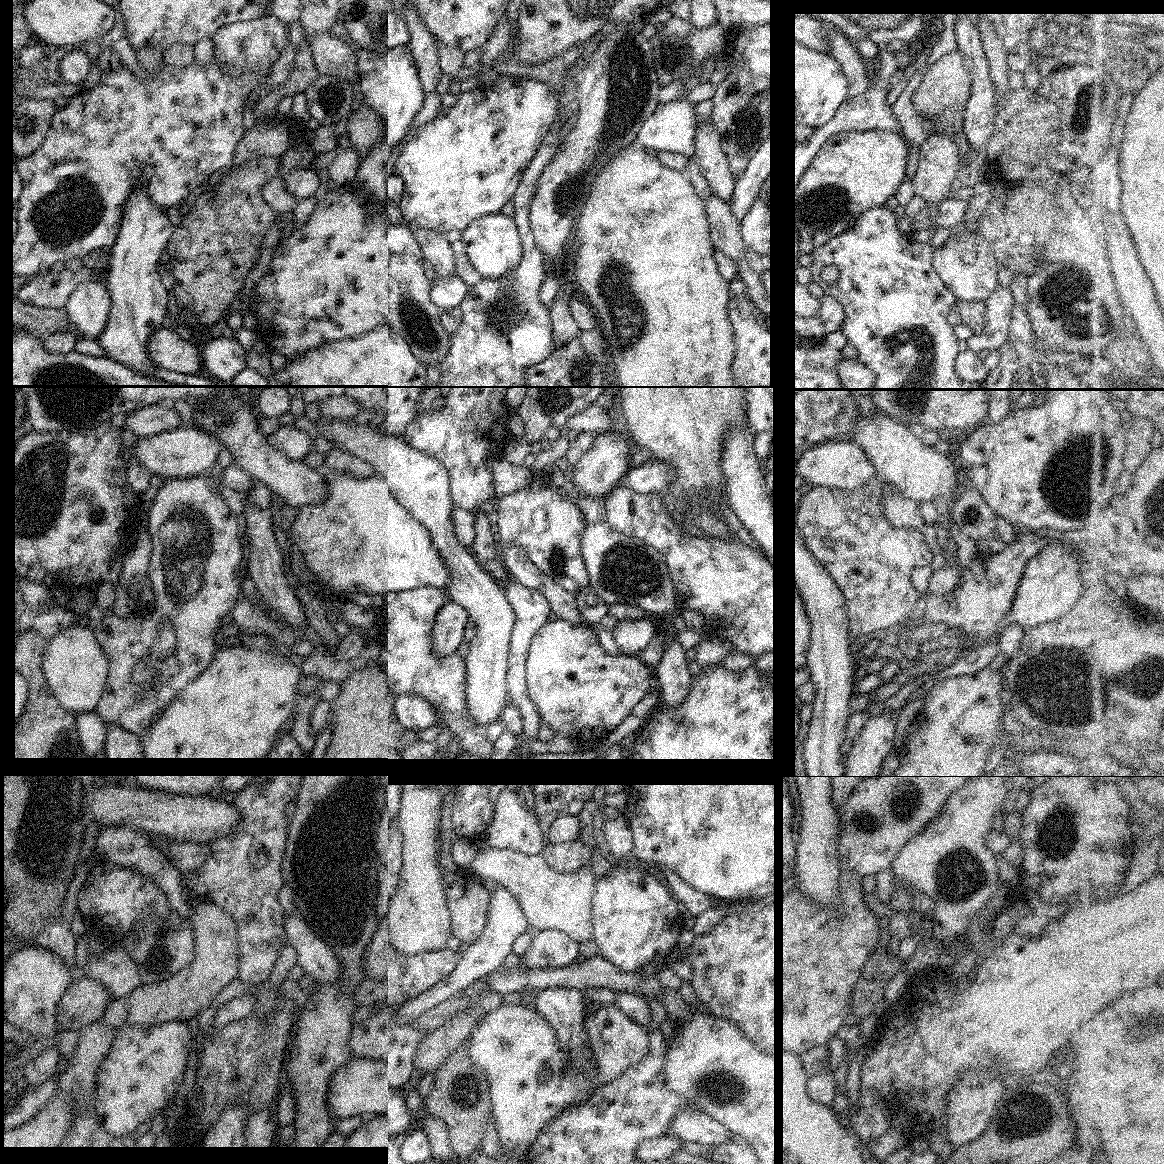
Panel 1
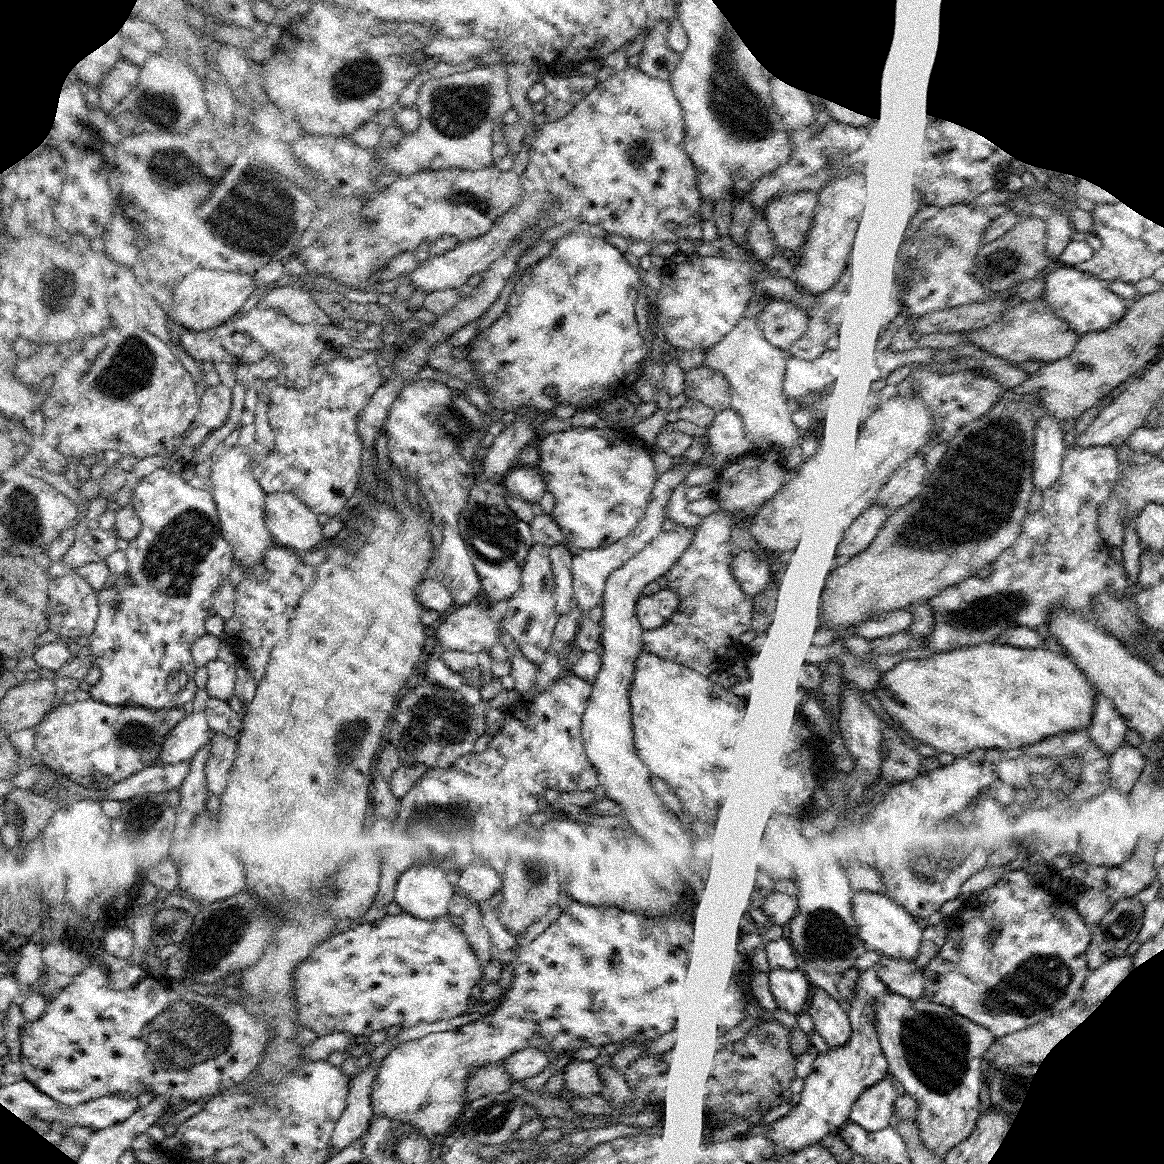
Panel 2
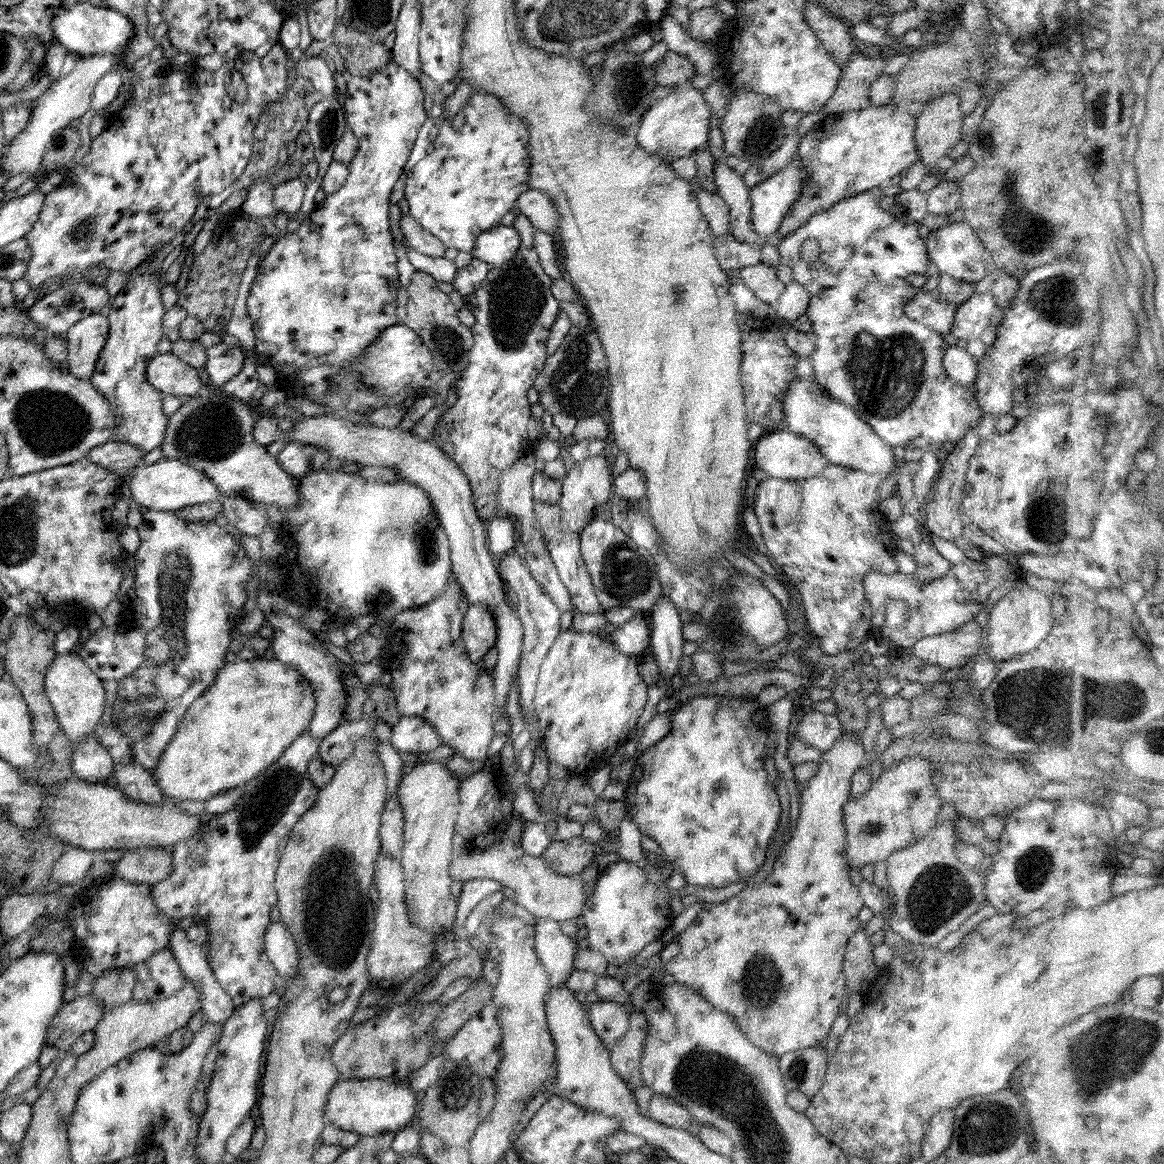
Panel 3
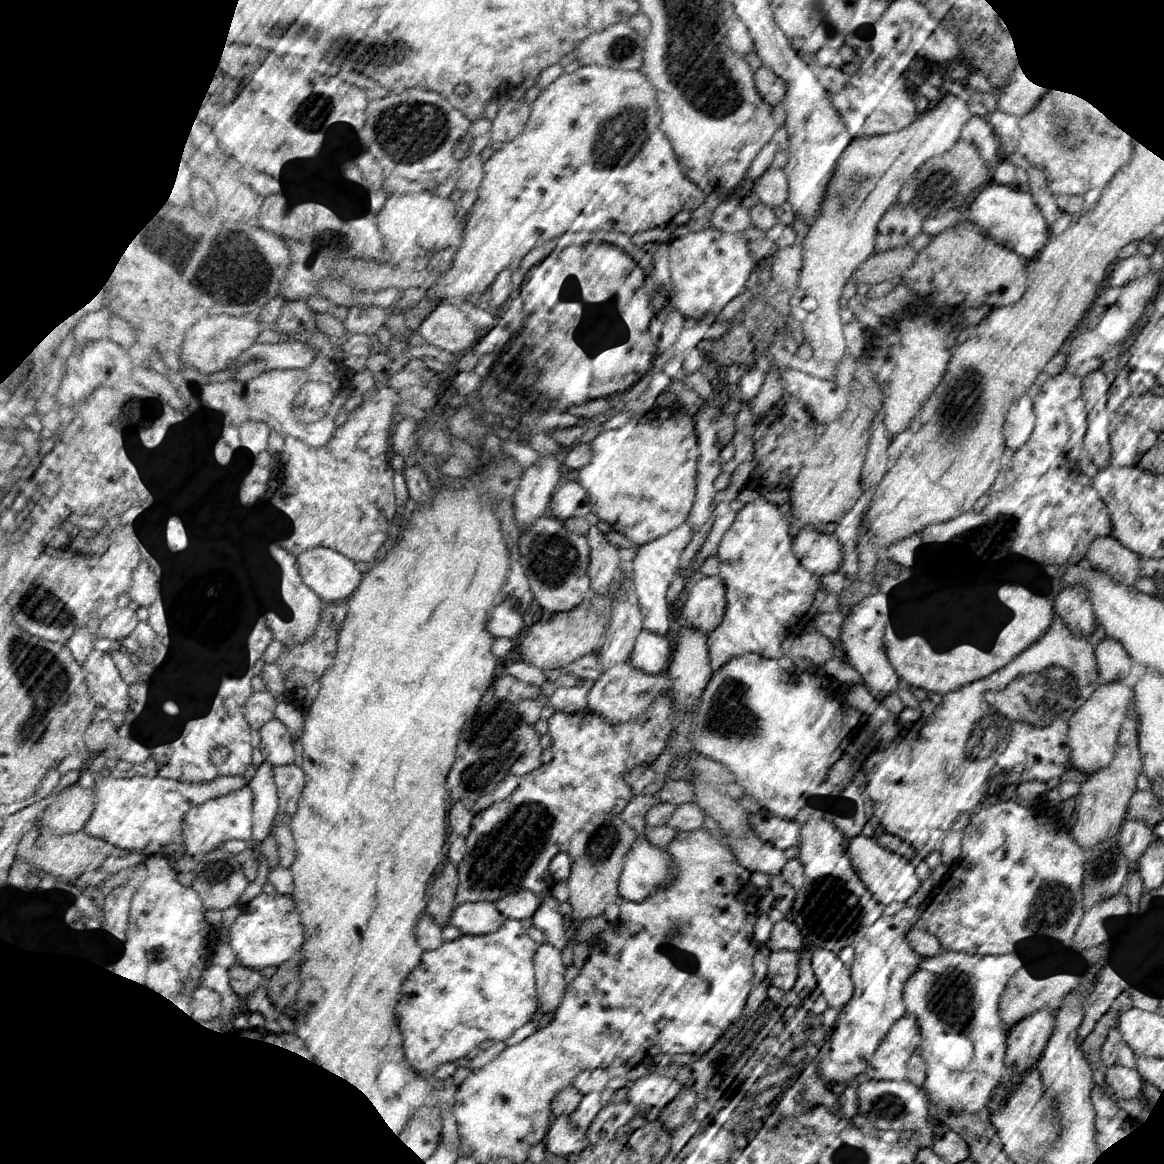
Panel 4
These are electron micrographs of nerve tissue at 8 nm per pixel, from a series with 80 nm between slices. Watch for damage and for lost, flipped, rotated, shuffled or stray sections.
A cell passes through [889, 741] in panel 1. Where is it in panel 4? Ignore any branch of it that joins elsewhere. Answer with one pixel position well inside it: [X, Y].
[592, 155]

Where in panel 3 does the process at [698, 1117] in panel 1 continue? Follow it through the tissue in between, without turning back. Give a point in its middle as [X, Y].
[664, 1110]

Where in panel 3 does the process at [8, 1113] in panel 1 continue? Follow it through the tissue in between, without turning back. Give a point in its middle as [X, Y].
[13, 1124]

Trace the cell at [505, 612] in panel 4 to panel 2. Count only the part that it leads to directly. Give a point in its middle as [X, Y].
[431, 594]

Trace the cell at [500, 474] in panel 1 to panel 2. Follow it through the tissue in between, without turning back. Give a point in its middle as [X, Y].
[523, 671]

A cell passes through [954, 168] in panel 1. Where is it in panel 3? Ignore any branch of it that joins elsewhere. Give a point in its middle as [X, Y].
[939, 124]

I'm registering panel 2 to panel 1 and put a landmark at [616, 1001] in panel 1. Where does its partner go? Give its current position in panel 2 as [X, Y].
[766, 244]

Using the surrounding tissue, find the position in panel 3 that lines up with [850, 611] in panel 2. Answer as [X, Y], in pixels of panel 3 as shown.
[363, 742]

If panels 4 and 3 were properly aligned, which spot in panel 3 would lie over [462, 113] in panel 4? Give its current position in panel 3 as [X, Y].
[903, 938]

